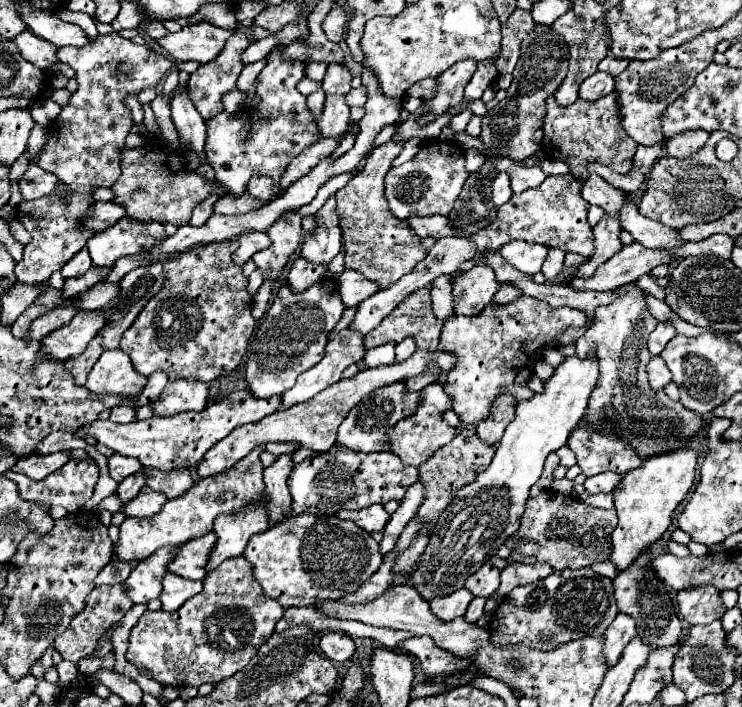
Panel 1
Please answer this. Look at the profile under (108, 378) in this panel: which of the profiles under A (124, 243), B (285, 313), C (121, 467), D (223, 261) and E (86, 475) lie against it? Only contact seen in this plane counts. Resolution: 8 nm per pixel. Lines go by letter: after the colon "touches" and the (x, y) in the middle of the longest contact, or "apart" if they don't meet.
A: apart
B: apart
C: apart
D: touches (132, 364)
E: apart

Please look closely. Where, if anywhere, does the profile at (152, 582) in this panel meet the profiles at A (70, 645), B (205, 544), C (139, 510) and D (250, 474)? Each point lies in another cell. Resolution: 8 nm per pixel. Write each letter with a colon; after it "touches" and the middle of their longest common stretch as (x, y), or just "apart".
A: touches (127, 594)
B: touches (172, 558)
C: apart
D: touches (156, 550)

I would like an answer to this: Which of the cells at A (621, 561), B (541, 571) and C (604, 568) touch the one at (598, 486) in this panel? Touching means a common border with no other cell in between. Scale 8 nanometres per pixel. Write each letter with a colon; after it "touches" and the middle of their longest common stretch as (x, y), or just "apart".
A: touches (620, 484)
B: apart
C: apart

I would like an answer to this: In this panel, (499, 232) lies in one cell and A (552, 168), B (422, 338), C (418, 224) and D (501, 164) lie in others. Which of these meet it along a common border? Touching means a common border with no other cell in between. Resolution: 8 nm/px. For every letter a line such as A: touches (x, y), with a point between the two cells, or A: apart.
A: touches (558, 174)
B: touches (395, 307)
C: touches (444, 237)
D: touches (531, 188)

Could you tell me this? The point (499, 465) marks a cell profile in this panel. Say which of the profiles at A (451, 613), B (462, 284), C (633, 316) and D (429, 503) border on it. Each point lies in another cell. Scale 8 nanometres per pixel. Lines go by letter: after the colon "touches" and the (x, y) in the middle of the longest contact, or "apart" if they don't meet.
A: touches (446, 595)
B: apart
C: touches (595, 383)
D: touches (462, 486)

